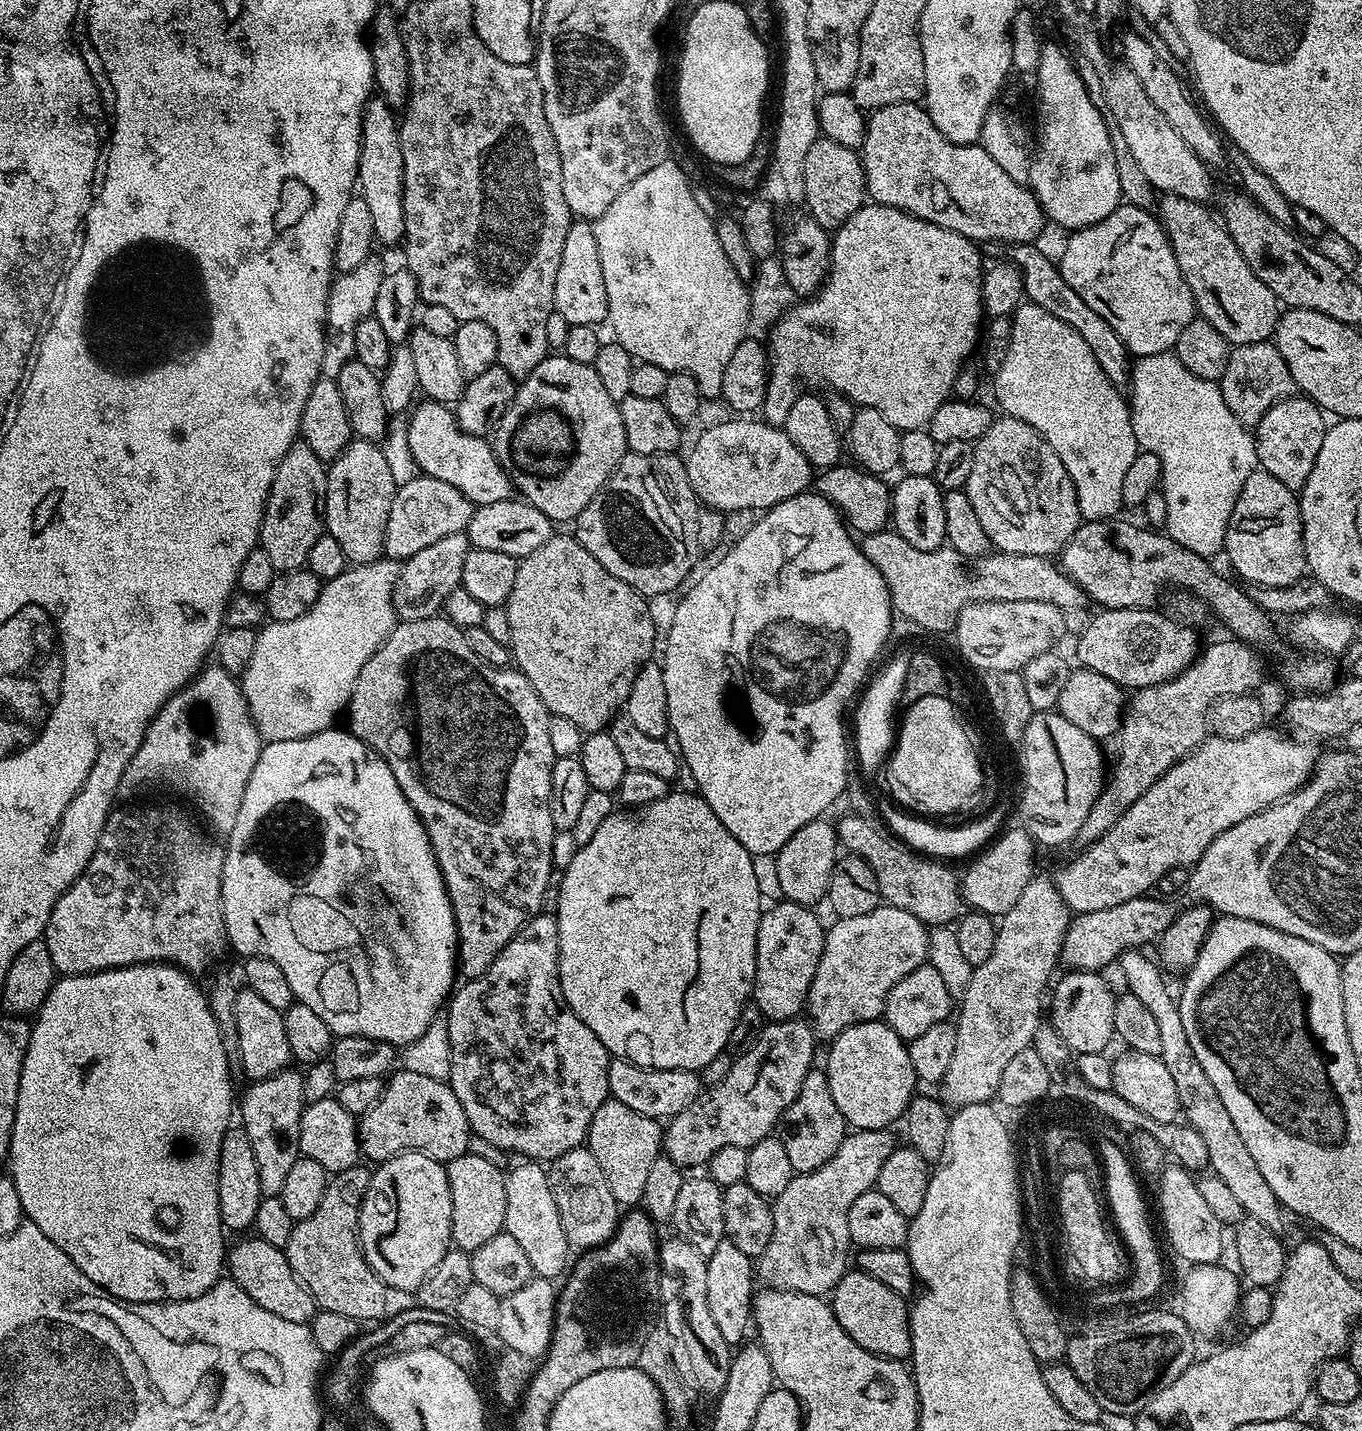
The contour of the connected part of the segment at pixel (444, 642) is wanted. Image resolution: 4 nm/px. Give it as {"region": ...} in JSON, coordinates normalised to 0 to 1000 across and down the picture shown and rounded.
{"region":[[[323,429],[309,433],[297,433],[291,435],[286,444],[279,449],[278,454],[270,461],[269,465],[266,465],[258,480],[258,486],[256,489],[254,495],[255,511],[266,519],[269,519],[269,521],[276,525],[283,532],[283,535],[286,535],[289,544],[292,544],[292,549],[295,549],[295,555],[298,555],[298,560],[301,560],[305,571],[314,581],[316,591],[320,597],[333,636],[336,679],[341,685],[355,682],[357,678],[360,678],[363,669],[372,661],[372,658],[377,655],[379,651],[391,641],[397,639],[399,635],[396,634],[399,632],[402,617],[407,611],[405,592],[409,580],[407,577],[407,572],[404,572],[404,538],[408,528],[407,523],[404,522],[404,515],[401,510],[403,500],[402,494],[399,493],[398,488],[395,488],[392,479],[389,479],[389,477],[383,470],[376,465],[363,467],[354,463],[354,460],[351,460],[351,457],[348,457],[348,454],[342,451],[342,446],[338,438]]]}

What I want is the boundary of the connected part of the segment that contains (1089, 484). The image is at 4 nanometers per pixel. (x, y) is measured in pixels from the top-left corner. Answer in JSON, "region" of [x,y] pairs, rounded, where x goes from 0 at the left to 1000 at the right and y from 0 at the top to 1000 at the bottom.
{"region":[[[756,211],[750,212],[749,215],[743,219],[742,222],[743,233],[742,233],[742,239],[739,245],[739,250],[736,250],[736,256],[730,261],[729,266],[731,266],[728,268],[729,273],[731,273],[731,280],[734,282],[733,287],[736,290],[744,291],[756,298],[759,298],[759,300],[762,300],[762,303],[765,303],[765,306],[768,306],[768,309],[774,314],[774,317],[777,317],[777,320],[780,320],[780,326],[783,326],[783,331],[786,331],[786,334],[790,340],[791,356],[797,364],[813,363],[819,361],[822,358],[819,357],[823,357],[824,355],[824,337],[827,334],[827,328],[830,328],[830,323],[833,323],[836,315],[833,300],[831,300],[831,289],[826,277],[822,275],[818,275],[812,261],[809,260],[808,256],[806,256],[805,251],[803,250],[800,242],[794,238],[794,233],[791,233],[791,231],[783,227],[783,225],[780,225],[774,222],[773,219],[769,219],[765,214]]]}

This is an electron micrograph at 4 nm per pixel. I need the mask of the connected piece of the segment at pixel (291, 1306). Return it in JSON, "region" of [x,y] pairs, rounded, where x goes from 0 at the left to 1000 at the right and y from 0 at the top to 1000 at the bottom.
{"region":[[[190,865],[185,867],[176,867],[173,870],[170,870],[166,878],[167,891],[192,915],[198,915],[198,918],[204,918],[204,921],[210,921],[210,924],[219,924],[220,925],[228,926],[233,916],[232,908],[226,904],[226,900],[213,887],[213,882],[209,878],[209,873],[204,871],[198,871],[198,868]]]}

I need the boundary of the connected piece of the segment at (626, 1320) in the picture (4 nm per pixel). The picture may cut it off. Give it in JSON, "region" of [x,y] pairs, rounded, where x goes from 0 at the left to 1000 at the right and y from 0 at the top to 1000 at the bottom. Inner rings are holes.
{"region":[[[471,846],[459,846],[452,862],[438,872],[427,874],[416,890],[417,895],[410,898],[404,941],[395,955],[405,956],[405,962],[414,959],[414,973],[419,971],[417,959],[423,959],[423,966],[427,966],[439,957],[463,956],[468,952],[485,908],[486,887],[482,861],[482,856]]]}

